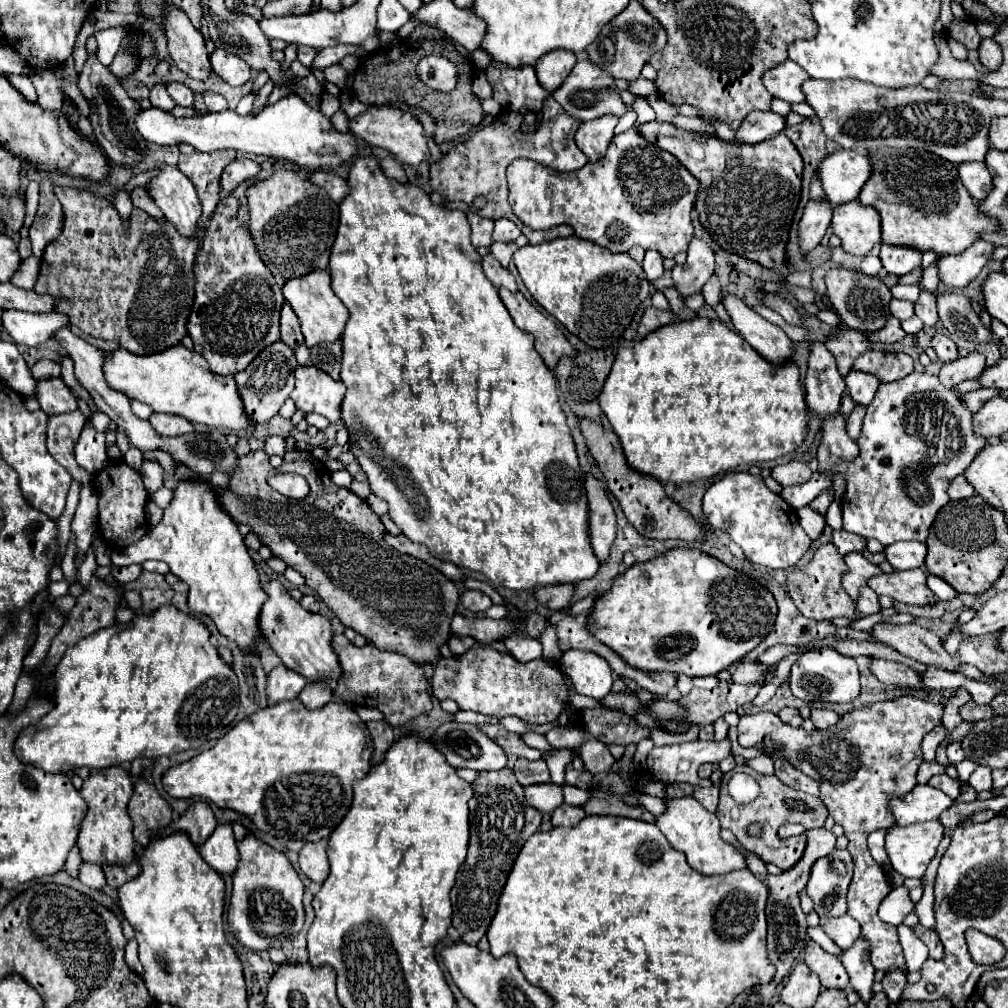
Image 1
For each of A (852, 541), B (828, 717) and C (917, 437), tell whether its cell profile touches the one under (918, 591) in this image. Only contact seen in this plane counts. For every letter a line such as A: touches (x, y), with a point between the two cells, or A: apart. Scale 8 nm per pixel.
A: apart
B: apart
C: apart

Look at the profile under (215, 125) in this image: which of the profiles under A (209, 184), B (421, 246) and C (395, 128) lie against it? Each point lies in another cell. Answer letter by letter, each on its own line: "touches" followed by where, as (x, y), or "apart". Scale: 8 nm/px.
A: touches (219, 150)
B: touches (353, 158)
C: touches (356, 137)

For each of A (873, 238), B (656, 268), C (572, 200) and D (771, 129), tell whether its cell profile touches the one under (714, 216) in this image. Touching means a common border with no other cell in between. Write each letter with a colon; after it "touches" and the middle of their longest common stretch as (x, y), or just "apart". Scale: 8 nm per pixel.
A: apart
B: apart
C: touches (677, 159)
D: touches (758, 141)

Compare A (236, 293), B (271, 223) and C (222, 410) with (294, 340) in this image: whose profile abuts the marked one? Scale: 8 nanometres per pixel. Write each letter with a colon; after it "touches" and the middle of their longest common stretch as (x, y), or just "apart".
A: touches (279, 320)
B: apart
C: apart

